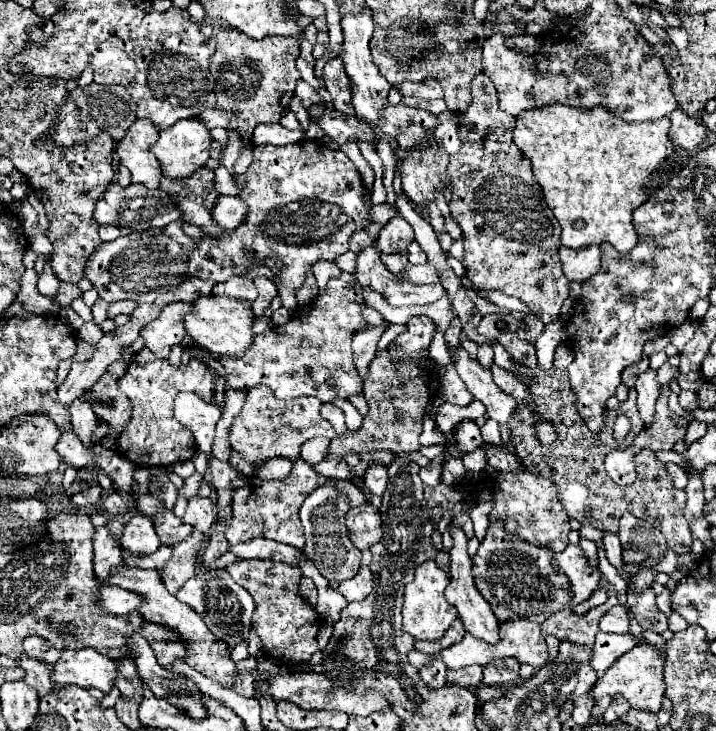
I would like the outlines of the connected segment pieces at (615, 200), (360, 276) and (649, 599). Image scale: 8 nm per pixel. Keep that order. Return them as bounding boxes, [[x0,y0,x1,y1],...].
[[514,103,682,255],[354,245,446,305],[628,589,668,633]]

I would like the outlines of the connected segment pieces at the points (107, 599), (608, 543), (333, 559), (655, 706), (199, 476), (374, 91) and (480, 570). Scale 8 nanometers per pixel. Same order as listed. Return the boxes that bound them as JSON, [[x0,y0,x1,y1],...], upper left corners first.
[[100,585,142,615],[602,531,624,567],[300,481,362,581],[594,643,664,713],[178,473,204,499],[340,9,390,131],[472,521,570,623]]

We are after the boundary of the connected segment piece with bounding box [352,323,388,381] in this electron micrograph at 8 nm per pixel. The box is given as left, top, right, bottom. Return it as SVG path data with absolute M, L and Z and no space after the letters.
M380 325L380 327L366 327L364 331L358 331L352 339L352 353L354 353L354 365L356 365L356 371L358 375L366 381L366 375L368 375L368 365L370 361L374 359L376 355L376 343L382 335L382 331L388 327L386 325Z

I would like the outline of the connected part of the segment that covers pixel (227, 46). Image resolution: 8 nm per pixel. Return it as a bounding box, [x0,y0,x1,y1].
[209,25,300,139]

